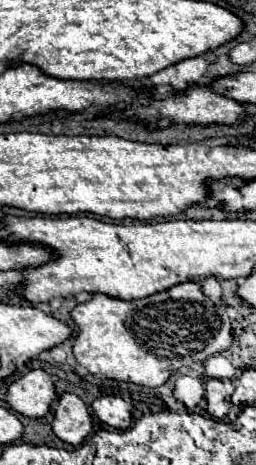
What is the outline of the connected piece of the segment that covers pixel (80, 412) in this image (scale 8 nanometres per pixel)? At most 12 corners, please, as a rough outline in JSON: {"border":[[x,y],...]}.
{"border":[[63,394],[55,406],[53,432],[79,446],[93,420],[85,402]]}

